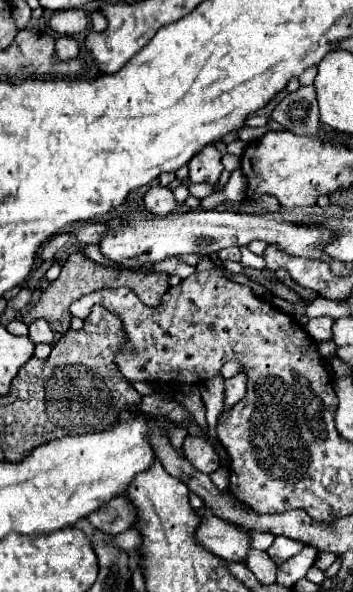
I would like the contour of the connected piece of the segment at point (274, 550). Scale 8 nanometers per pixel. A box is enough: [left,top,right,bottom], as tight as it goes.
[268,535,308,565]

